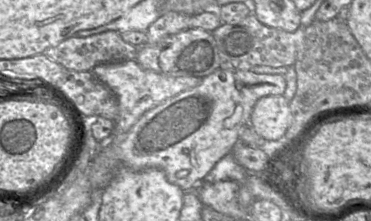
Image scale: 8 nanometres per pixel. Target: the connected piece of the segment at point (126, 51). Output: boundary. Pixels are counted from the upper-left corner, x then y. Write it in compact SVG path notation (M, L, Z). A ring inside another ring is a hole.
M118 31L71 37L45 51L47 57L73 71L91 71L98 64L136 60L139 47L125 42Z

